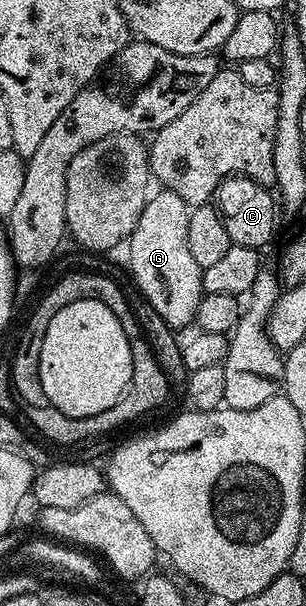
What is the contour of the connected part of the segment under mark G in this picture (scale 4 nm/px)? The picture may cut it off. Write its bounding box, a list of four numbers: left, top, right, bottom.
[127,189,203,329]

